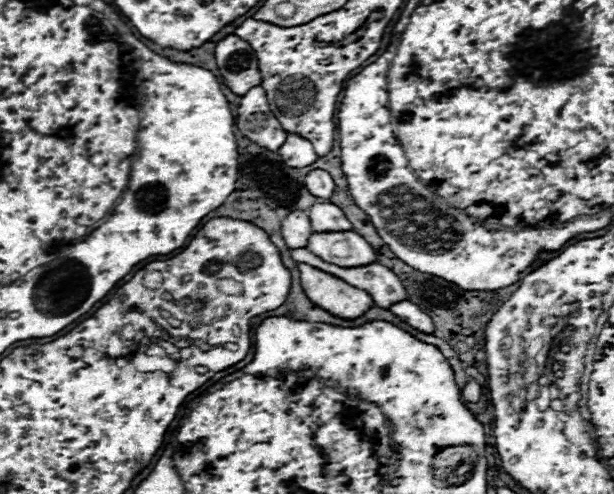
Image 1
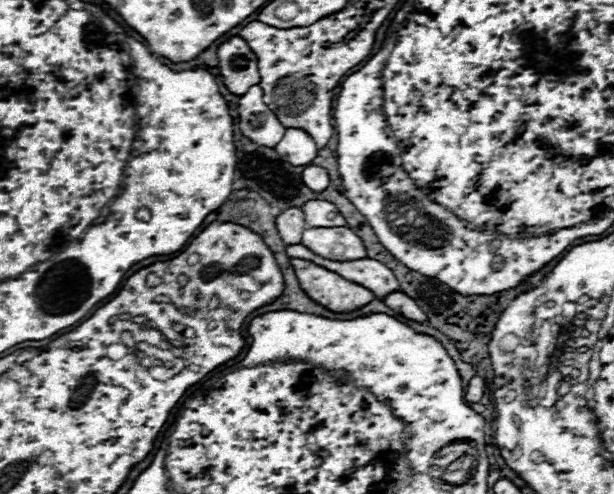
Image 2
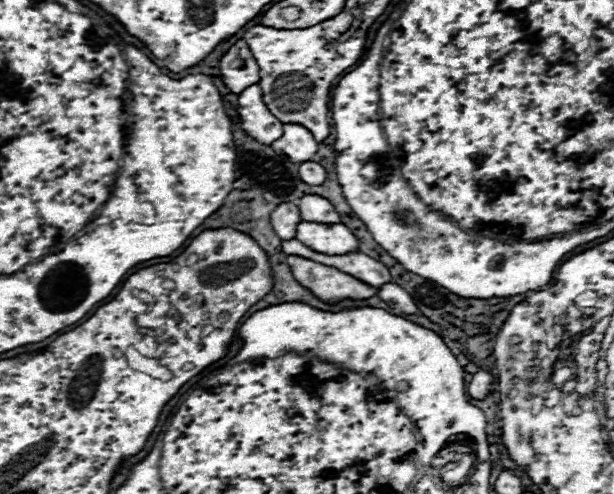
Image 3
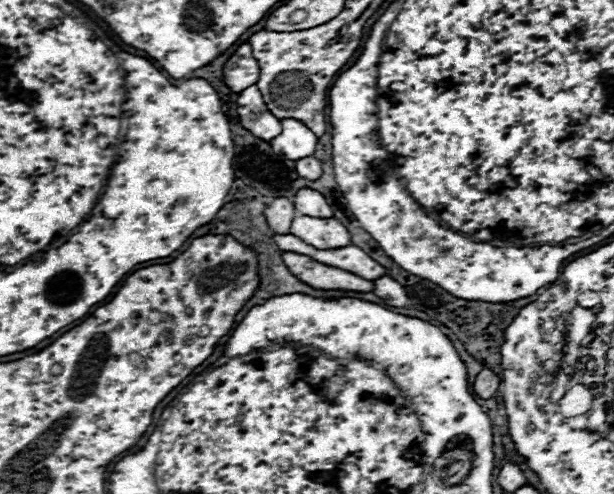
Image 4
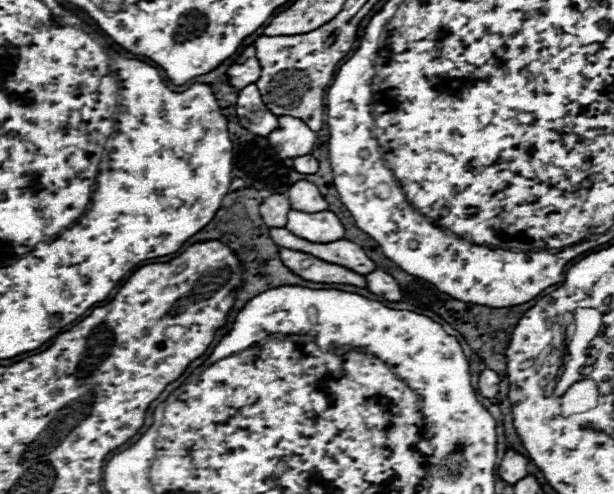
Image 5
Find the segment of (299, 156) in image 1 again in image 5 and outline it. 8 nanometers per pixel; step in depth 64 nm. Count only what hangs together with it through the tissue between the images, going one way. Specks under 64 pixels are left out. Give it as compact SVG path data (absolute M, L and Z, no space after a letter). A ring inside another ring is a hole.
M278 116L278 128L268 136L268 140L278 156L296 158L312 150L316 132L312 132L300 118Z

